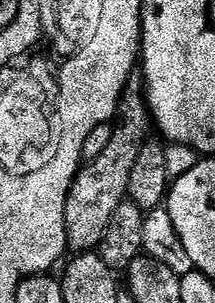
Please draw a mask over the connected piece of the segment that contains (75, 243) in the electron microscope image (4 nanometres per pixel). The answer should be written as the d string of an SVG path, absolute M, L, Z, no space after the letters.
M142 74L131 76L123 95L119 98L119 110L114 120L115 132L107 139L107 144L99 151L99 156L90 163L84 162L79 168L73 185L69 189L69 197L65 205L65 229L67 245L75 253L91 253L98 248L114 211L128 198L130 174L136 164L143 144L147 142L153 131L153 120L147 105L147 92Z

